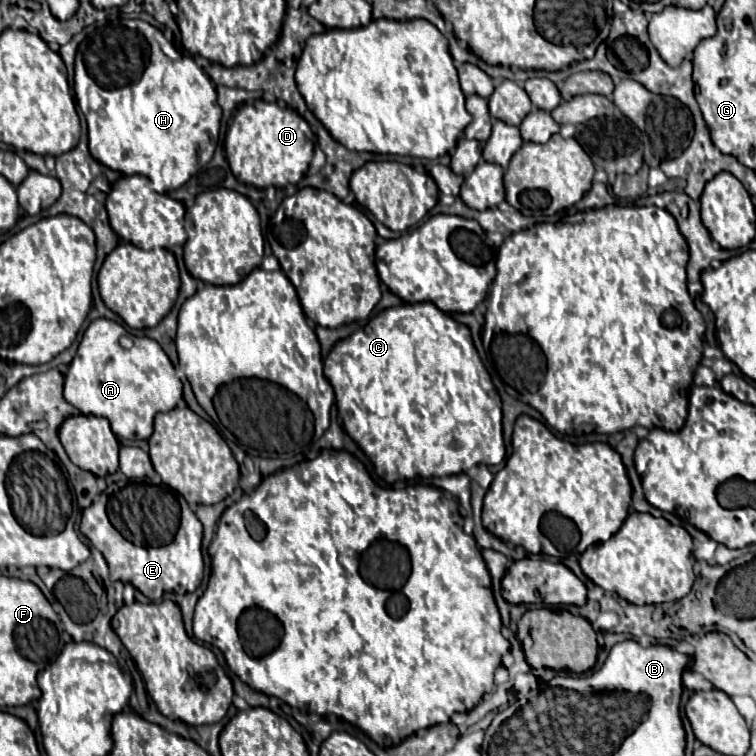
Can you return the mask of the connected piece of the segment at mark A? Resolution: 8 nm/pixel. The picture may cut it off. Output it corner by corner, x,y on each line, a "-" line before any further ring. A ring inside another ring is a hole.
94,319
88,325
88,329
84,331
84,337
78,345
78,353
68,367
66,381
64,381
64,399
68,403
72,403
84,415
106,417
110,421
110,427
116,437
140,441
140,439
148,439
152,435
154,415
174,409
176,403
182,399
182,383
176,377
172,361
168,359
164,349
154,339
130,335
120,323
116,323
112,319
-
124,335
134,341
134,345
130,349
122,349
118,343
118,339

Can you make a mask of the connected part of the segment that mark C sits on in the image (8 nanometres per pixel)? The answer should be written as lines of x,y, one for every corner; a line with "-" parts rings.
404,303
398,307
384,309
371,318
364,329
352,333
350,337
338,341
332,351
328,353
324,361
324,373
330,385
336,393
336,407
338,415
342,417
344,431
360,445
360,449
370,457
374,463
376,475
380,475
384,481
394,483
398,479
414,479
414,477
444,477
454,473
464,473
474,465
498,465
506,457
506,447
502,429
502,401
496,391
496,387
490,381
490,373
486,373
486,367
482,365
478,351
474,349
470,329
458,321
454,321
448,313
440,311
434,303

